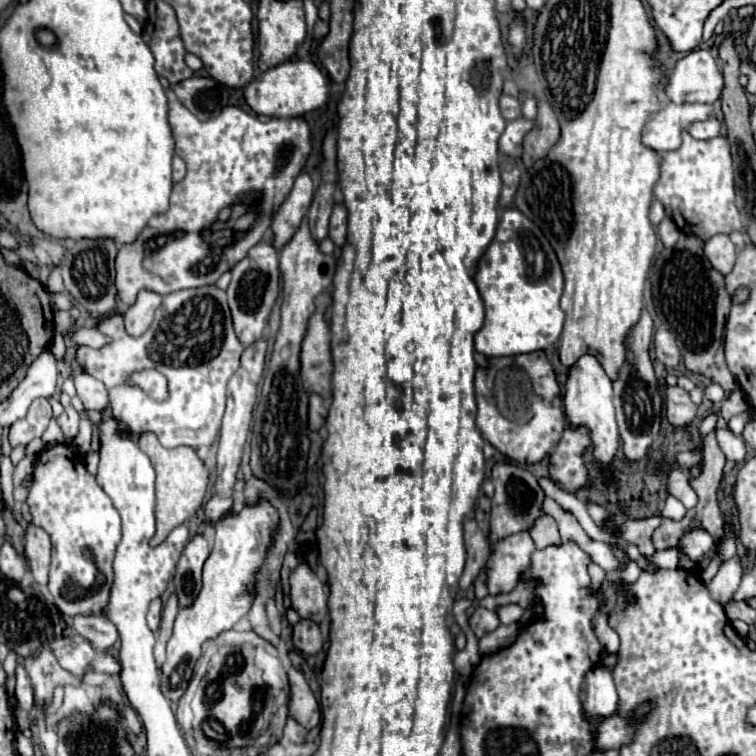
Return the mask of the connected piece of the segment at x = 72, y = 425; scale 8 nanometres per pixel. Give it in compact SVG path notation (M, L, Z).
M62 394L62 396L60 396L60 402L64 404L66 410L64 410L62 416L58 416L56 422L58 422L58 426L60 426L62 432L64 432L66 444L72 446L72 442L74 442L74 438L76 438L76 434L78 434L78 412L72 408L68 394Z

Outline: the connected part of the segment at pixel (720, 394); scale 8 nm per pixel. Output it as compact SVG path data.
M710 384L706 390L704 390L704 398L715 402L720 402L724 400L726 392L724 392L724 388L722 386L718 386L718 384Z

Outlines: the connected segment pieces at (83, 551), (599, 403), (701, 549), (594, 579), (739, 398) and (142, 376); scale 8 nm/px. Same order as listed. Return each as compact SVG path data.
M66 444L54 446L38 454L34 468L34 484L28 494L28 506L32 524L44 528L52 538L52 566L48 588L56 600L56 606L64 616L76 614L104 614L112 588L112 560L120 542L120 514L112 506L110 498L96 484L96 478L86 472L80 456Z
M584 354L578 358L574 366L568 370L566 380L566 394L564 394L564 408L566 416L576 426L586 426L592 432L592 446L594 446L594 458L610 464L616 450L620 448L620 436L618 426L614 418L614 404L612 404L612 380L600 366L598 358L592 354Z
M702 532L702 534L686 534L682 538L682 542L680 542L680 550L688 558L692 558L692 560L696 560L696 558L700 558L700 556L712 552L712 550L718 552L718 548L720 548L720 542L716 538L712 538L708 532Z
M590 562L590 564L588 564L588 574L590 574L590 588L592 588L592 592L598 592L600 586L602 586L602 582L604 582L606 572L604 572L598 564Z
M734 390L724 402L722 402L720 414L725 421L728 422L732 416L736 414L742 414L748 410L748 404L746 404L746 398L744 398L744 392L742 390Z
M156 370L136 372L130 382L142 386L142 390L146 390L156 400L164 400L166 394L168 394L168 390L166 390L166 378L160 372L156 372Z

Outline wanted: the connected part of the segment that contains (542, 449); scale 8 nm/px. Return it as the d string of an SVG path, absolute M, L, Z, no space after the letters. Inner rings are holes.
M546 352L488 358L488 368L478 366L476 370L476 426L484 440L516 464L536 464L556 446L567 422L565 415L554 417L554 412L564 414L562 404L544 404L556 394L560 394L560 388ZM538 398L544 398L544 402L538 402Z

